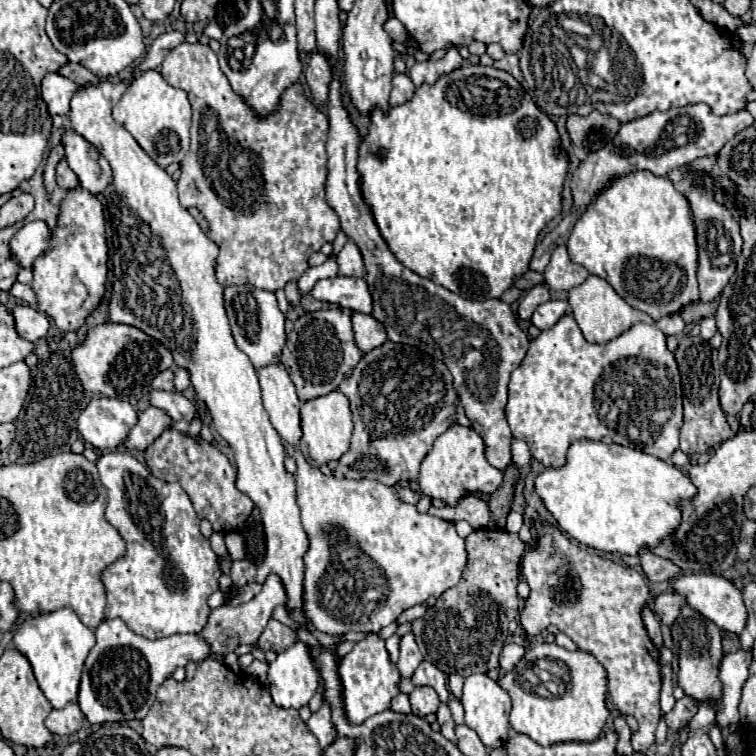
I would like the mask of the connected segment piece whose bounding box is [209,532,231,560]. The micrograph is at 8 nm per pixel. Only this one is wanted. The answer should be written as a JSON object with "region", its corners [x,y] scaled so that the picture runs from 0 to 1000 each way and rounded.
{"region":[[[282,704],[279,710],[276,712],[276,716],[282,729],[288,735],[306,741],[300,725],[298,722],[295,705]]]}

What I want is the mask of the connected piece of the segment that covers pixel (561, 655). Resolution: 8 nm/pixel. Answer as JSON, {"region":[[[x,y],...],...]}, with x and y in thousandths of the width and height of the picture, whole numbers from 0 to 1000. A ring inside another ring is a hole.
{"region":[[[735,851],[704,853],[696,861],[693,872],[680,882],[680,888],[661,896],[659,903],[677,922],[675,959],[685,970],[696,970],[701,978],[706,978],[720,988],[741,980],[788,980],[807,948],[807,938],[802,933],[802,917],[804,917],[802,885],[799,880],[794,880],[788,869],[783,869],[783,864],[775,861],[751,861],[746,856],[738,856]],[[728,874],[743,874],[751,882],[757,898],[754,911],[733,925],[714,922],[696,898],[698,882],[728,882]]]}

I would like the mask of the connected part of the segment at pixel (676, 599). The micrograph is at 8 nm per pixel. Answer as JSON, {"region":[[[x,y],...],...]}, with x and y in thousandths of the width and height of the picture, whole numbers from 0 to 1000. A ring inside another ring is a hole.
{"region":[[[873,784],[868,790],[868,798],[865,798],[865,811],[870,813],[870,819],[878,824],[878,827],[889,827],[894,821],[894,816],[899,813],[899,806],[902,800],[907,798],[907,792],[902,787],[894,787],[894,784]]]}

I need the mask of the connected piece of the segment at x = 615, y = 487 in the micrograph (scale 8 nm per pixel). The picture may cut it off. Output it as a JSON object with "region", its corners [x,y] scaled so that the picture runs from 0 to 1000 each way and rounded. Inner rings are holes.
{"region":[[[770,581],[754,589],[751,610],[746,618],[722,620],[712,628],[709,652],[738,689],[738,697],[762,716],[802,731],[844,734],[849,726],[870,721],[873,716],[878,716],[878,710],[886,710],[899,697],[899,663],[921,657],[921,644],[907,626],[857,599],[815,586],[802,589],[796,583]]]}

